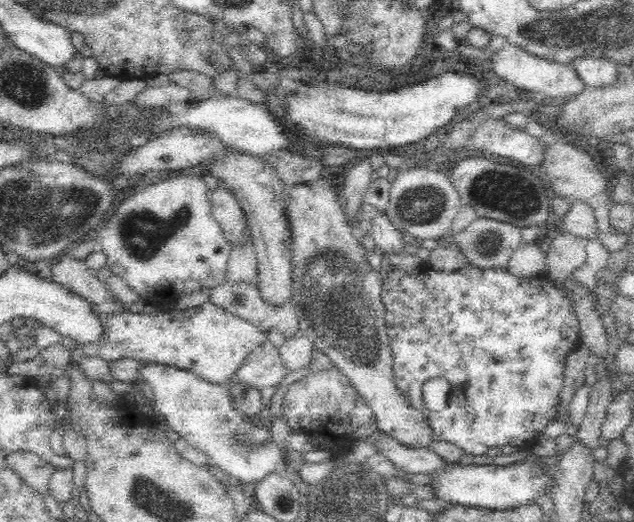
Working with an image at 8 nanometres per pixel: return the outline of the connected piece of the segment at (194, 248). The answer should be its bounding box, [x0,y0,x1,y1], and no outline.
[94,175,231,298]

